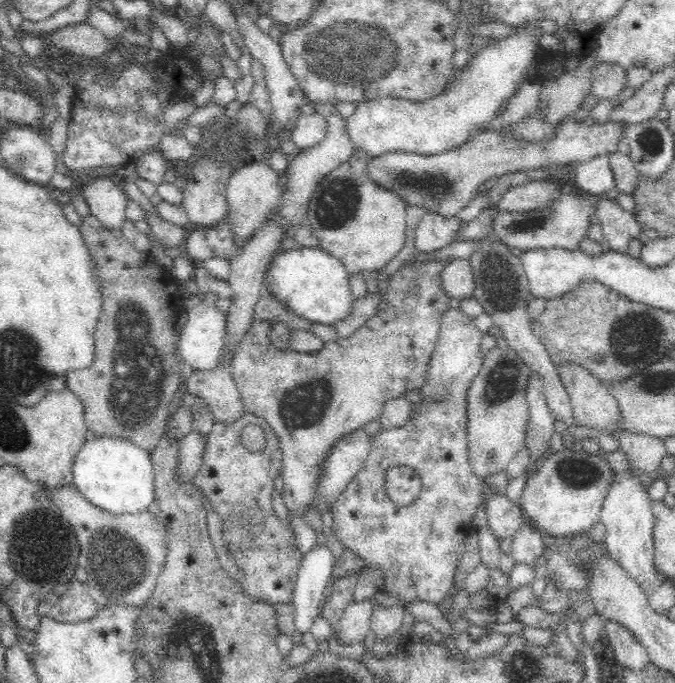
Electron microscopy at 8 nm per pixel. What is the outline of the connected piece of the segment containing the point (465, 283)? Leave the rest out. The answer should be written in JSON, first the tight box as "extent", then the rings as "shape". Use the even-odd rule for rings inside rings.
{"extent":[438,258,474,300],"shape":[[[448,258],[444,260],[444,268],[440,270],[438,278],[442,289],[450,299],[464,300],[472,297],[474,277],[472,277],[468,259]]]}

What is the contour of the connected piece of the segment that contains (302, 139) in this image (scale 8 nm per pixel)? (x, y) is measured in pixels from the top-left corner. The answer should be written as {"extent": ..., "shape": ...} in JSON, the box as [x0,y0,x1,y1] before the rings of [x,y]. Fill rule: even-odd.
{"extent":[289,106,326,151],"shape":[[[308,106],[300,111],[292,126],[289,139],[292,146],[303,151],[318,144],[326,134],[326,117]]]}

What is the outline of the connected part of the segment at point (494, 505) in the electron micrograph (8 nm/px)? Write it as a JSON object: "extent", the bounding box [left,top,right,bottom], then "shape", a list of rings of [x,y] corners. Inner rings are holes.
{"extent":[484,494,523,543],"shape":[[[494,494],[488,497],[484,504],[484,513],[486,528],[499,543],[511,539],[523,525],[516,502],[508,499],[506,495]]]}

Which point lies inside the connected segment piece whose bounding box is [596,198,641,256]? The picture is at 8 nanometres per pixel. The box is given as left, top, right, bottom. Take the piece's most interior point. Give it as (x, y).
(619, 228)

